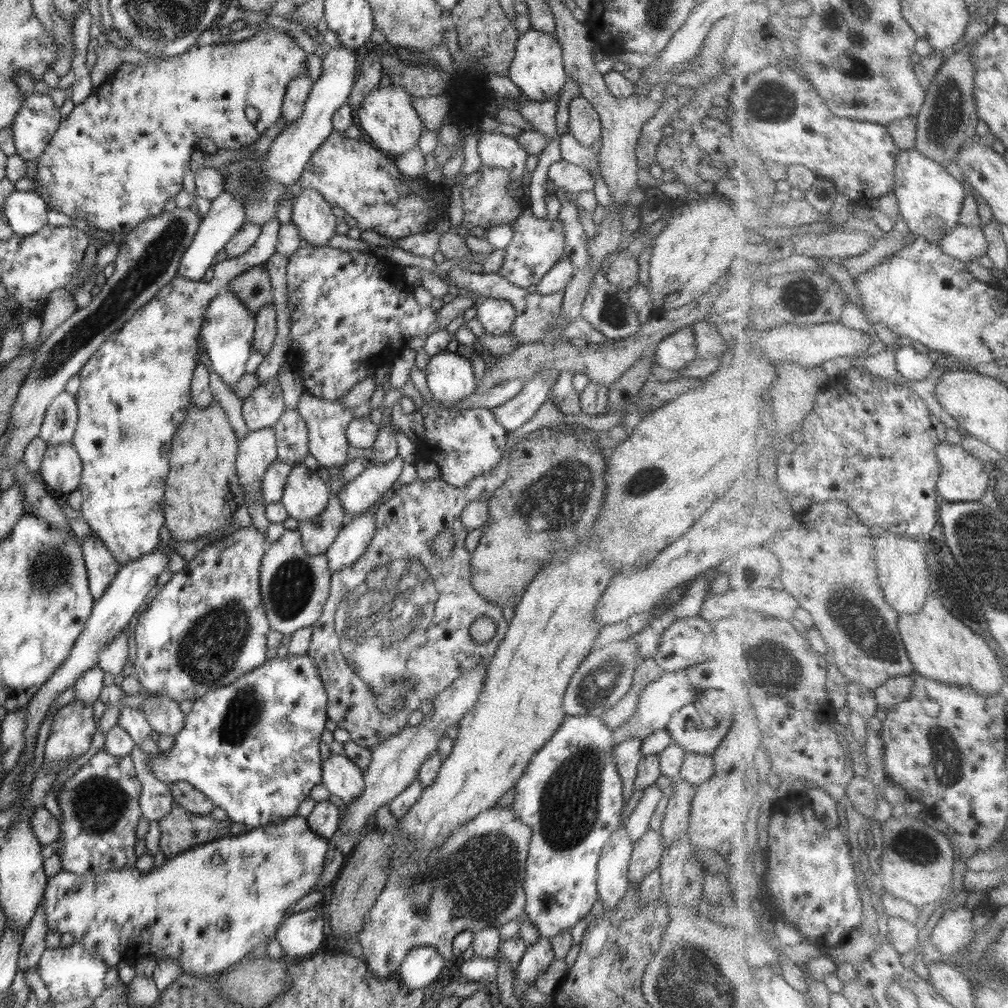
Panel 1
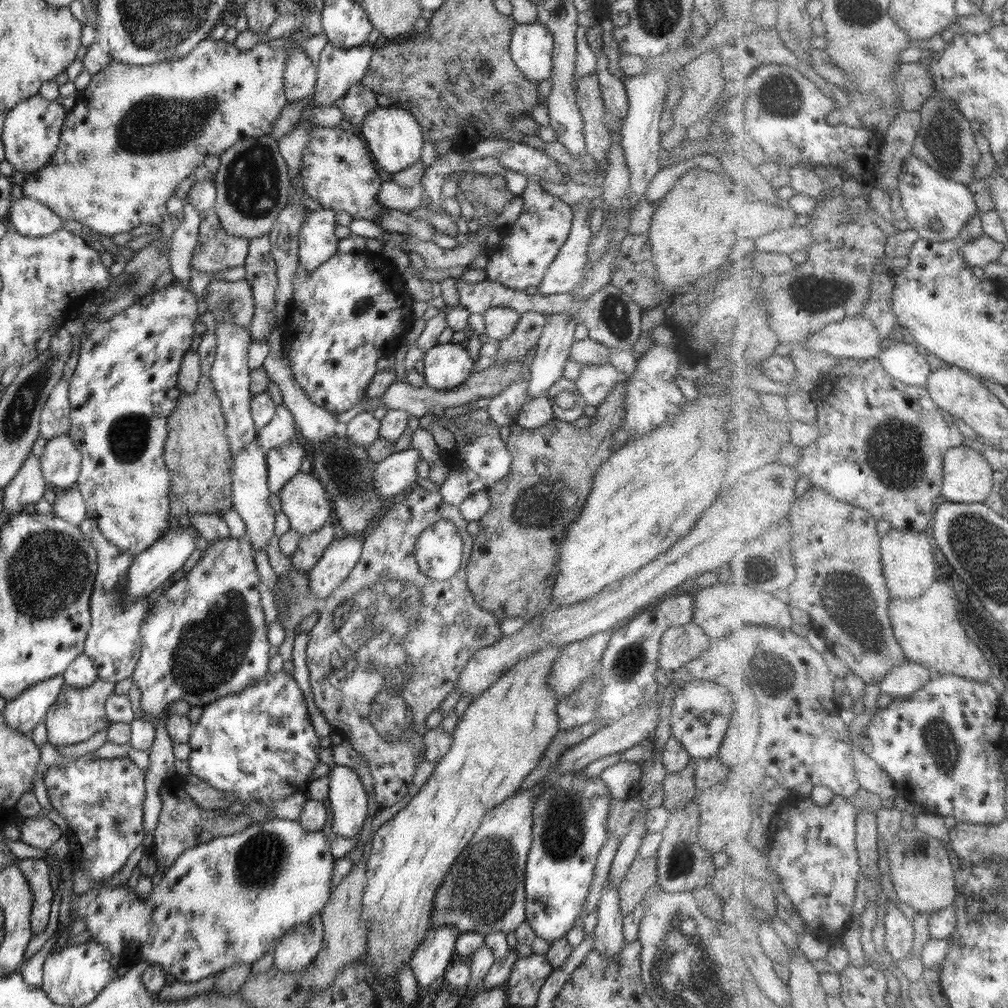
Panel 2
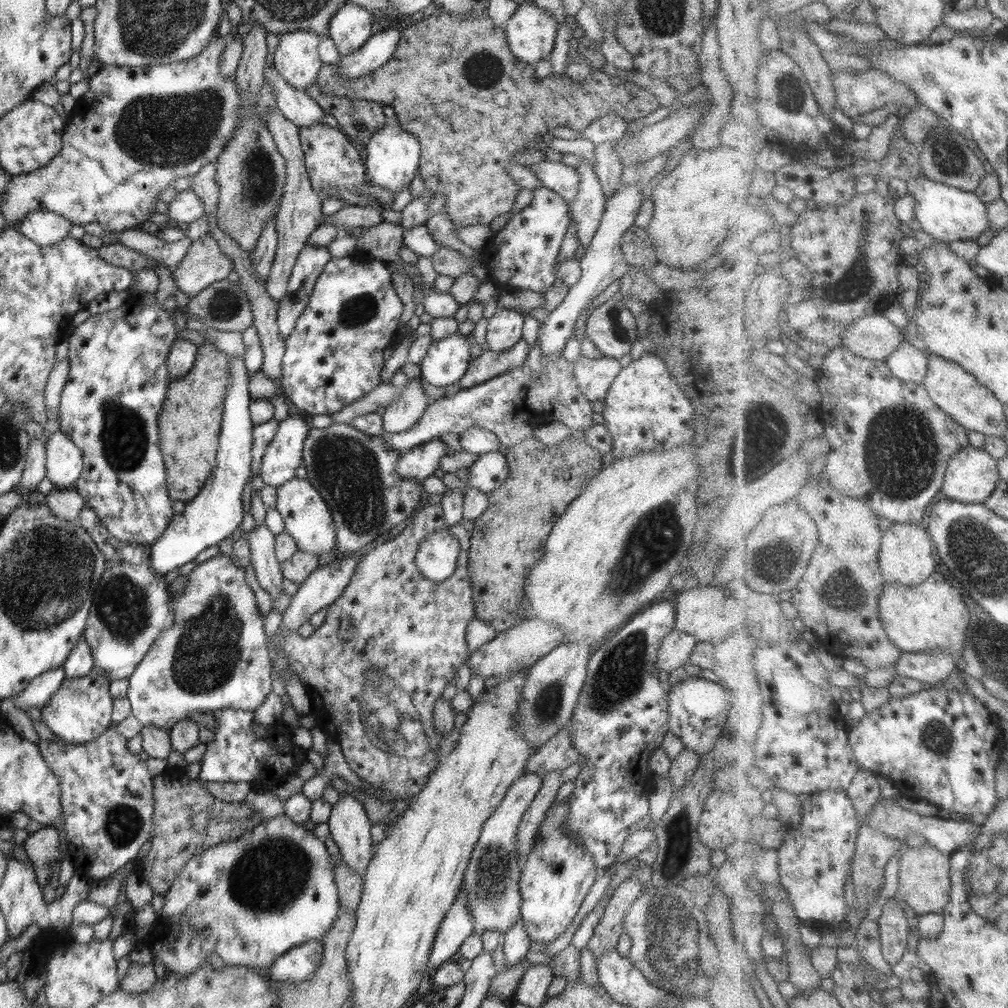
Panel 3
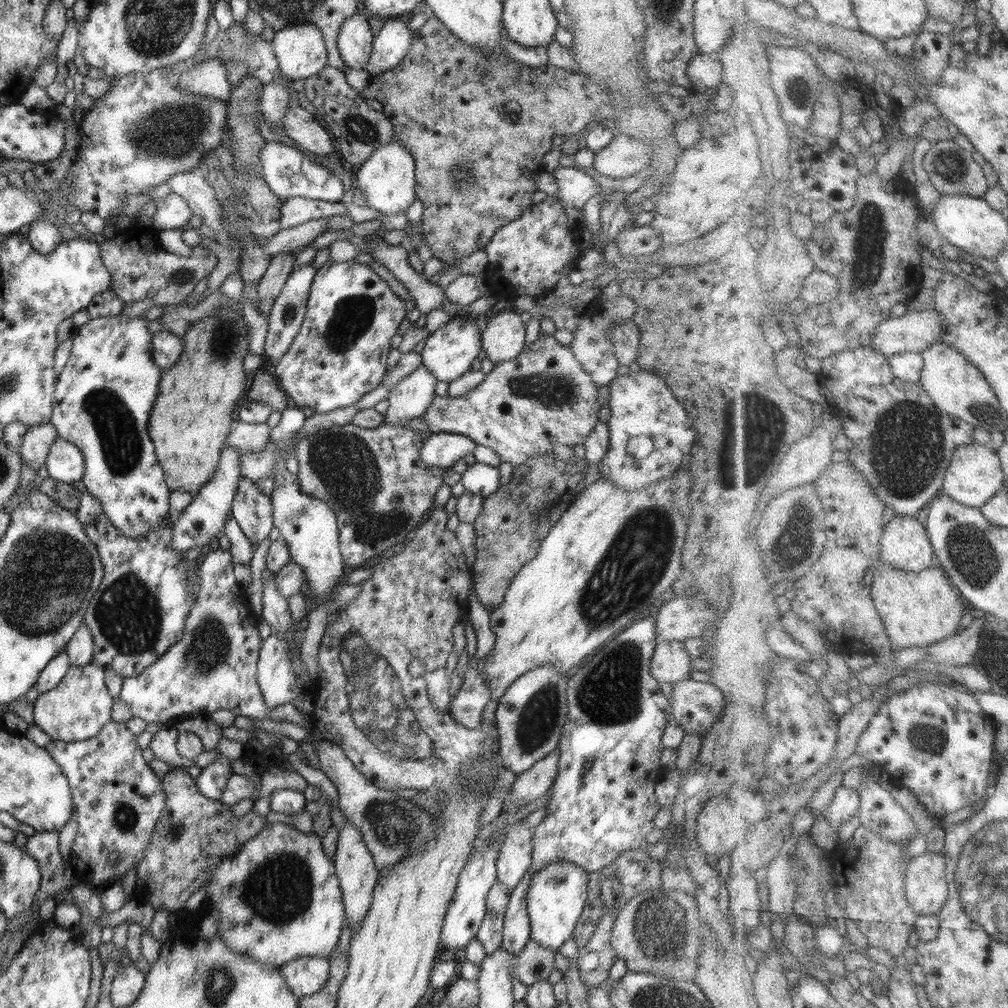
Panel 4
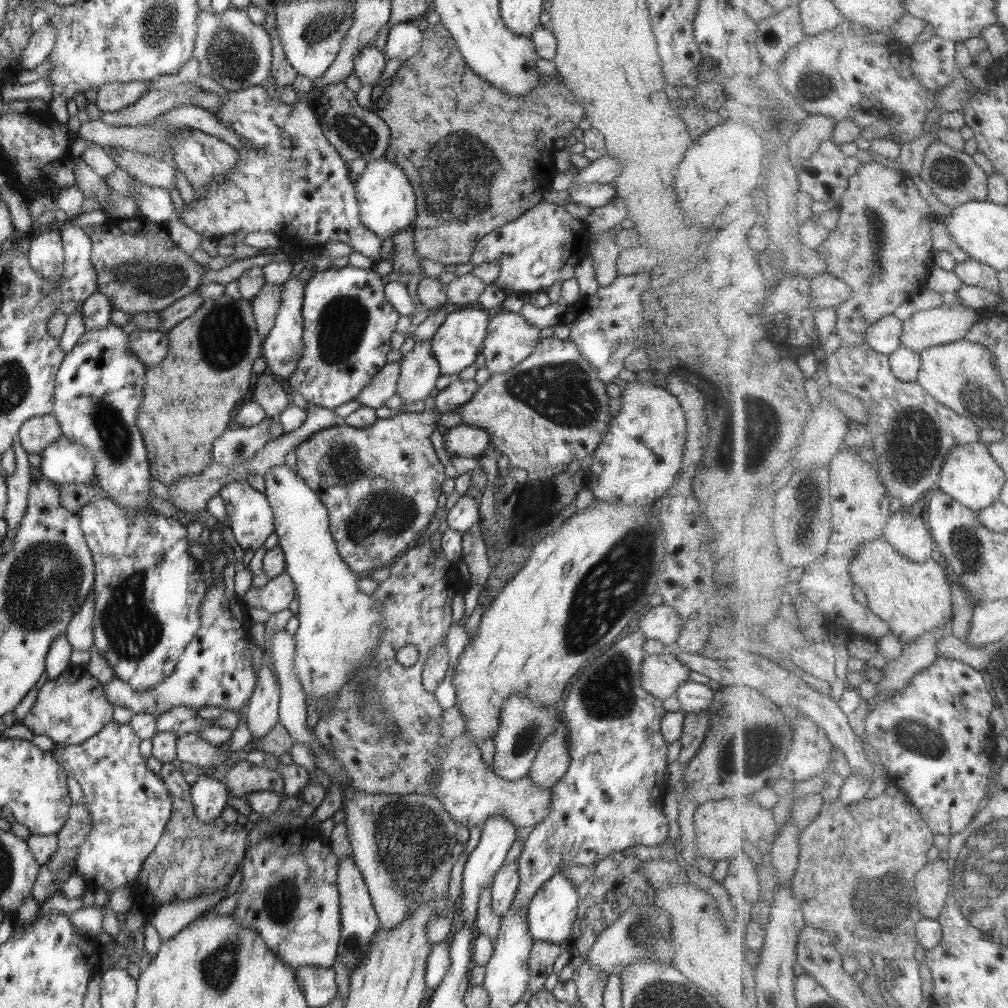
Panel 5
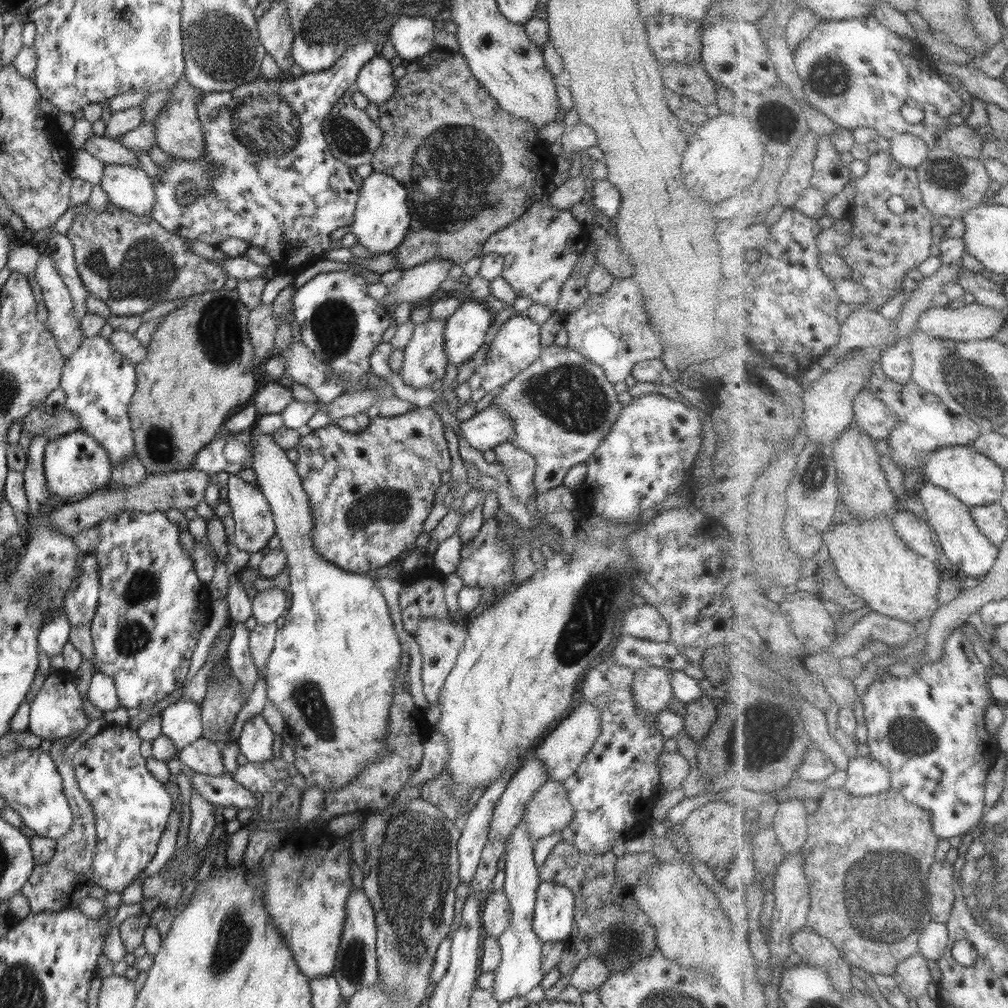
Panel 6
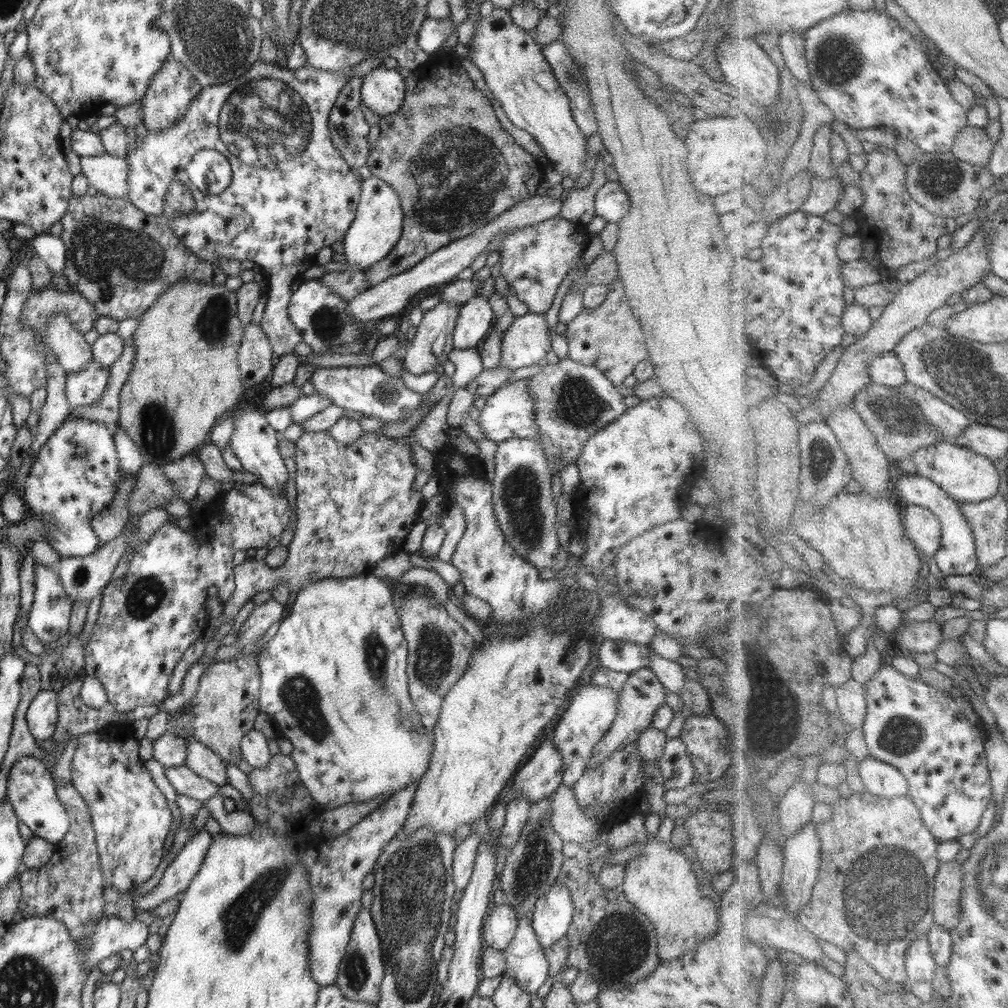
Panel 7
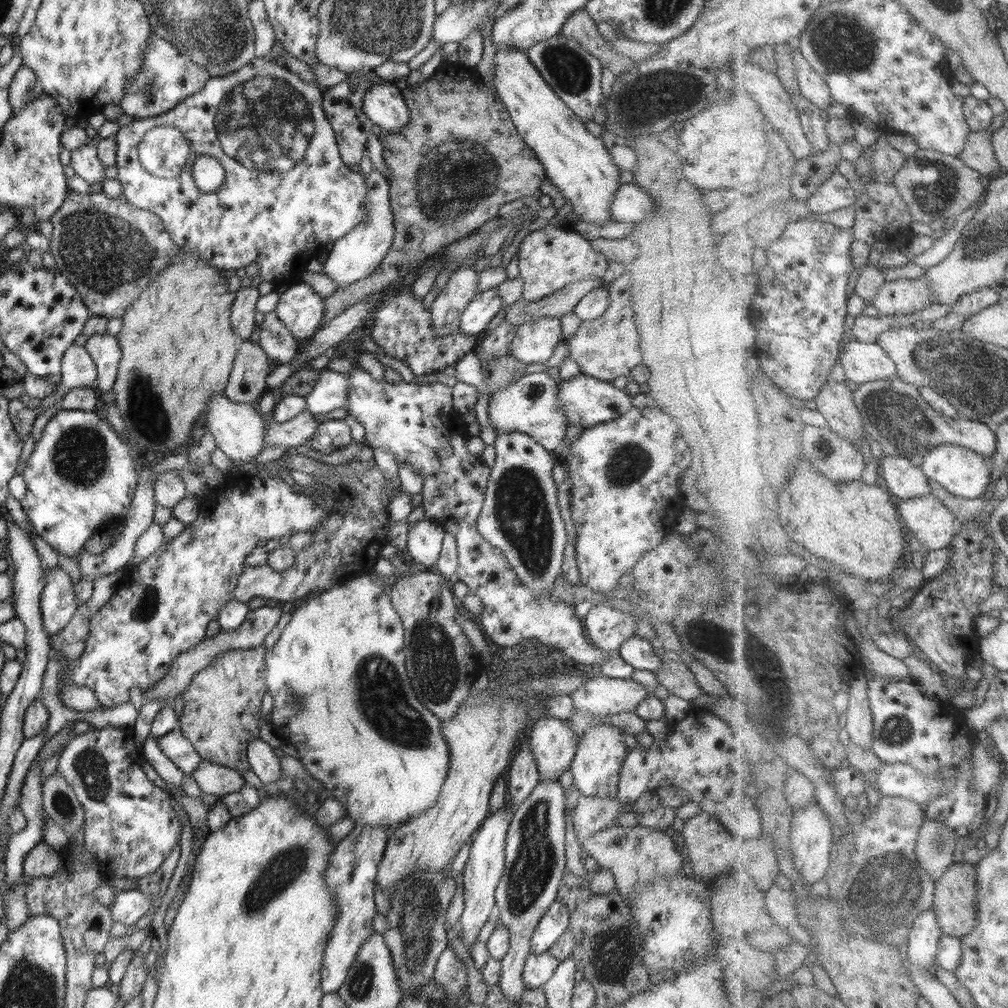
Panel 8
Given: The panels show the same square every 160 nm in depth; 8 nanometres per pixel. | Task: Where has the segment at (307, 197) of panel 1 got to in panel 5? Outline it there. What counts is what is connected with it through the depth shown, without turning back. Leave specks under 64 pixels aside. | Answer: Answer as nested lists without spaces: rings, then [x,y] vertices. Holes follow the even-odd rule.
[[[298,276],[290,279],[282,288],[281,305],[276,315],[275,325],[262,343],[262,354],[267,363],[267,372],[280,380],[289,380],[297,370],[297,360],[303,351],[303,303],[305,284],[298,282]]]

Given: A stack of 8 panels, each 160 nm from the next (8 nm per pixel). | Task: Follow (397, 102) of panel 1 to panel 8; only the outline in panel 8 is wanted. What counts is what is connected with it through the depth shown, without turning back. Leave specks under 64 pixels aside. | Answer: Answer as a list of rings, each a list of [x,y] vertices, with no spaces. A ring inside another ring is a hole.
[[[376,168],[366,174],[366,178],[368,185],[367,217],[354,230],[350,230],[346,236],[339,238],[334,243],[328,258],[323,263],[321,272],[330,276],[338,289],[346,288],[370,276],[391,249],[395,226],[394,215],[390,208],[389,181]]]

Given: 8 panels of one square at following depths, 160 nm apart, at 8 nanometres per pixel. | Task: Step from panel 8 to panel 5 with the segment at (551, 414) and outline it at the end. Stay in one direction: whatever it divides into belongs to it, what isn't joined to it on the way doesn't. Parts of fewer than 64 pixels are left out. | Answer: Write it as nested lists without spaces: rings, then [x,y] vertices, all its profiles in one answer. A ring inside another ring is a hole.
[[[460,423],[445,434],[444,446],[450,456],[480,458],[491,444],[491,434],[476,425]]]

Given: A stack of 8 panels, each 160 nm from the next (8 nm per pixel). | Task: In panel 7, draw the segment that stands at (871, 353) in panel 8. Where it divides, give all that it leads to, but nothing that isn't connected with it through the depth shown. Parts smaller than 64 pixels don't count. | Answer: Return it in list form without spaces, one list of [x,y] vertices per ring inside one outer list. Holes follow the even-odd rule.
[[[895,351],[882,353],[869,362],[872,380],[891,387],[901,387],[909,382],[906,365]]]

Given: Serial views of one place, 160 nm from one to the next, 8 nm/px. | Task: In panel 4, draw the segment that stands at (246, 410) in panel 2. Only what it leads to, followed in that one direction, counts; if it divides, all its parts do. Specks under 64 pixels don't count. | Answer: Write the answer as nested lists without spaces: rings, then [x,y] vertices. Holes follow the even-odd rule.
[[[226,444],[222,446],[218,469],[214,477],[194,496],[192,502],[178,516],[178,520],[174,524],[170,523],[173,534],[172,546],[175,551],[183,554],[190,548],[203,547],[204,544],[215,542],[222,534],[226,520],[232,516],[232,501],[238,492],[238,484],[242,480],[240,458],[242,455],[236,449]]]

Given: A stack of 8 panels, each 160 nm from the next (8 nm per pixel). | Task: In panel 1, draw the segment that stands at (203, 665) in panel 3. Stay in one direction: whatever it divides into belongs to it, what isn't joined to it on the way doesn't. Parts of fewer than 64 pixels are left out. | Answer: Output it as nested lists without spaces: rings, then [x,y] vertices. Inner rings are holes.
[[[254,526],[248,528],[240,528],[224,535],[218,542],[212,542],[211,545],[206,545],[194,559],[188,561],[184,570],[175,572],[172,575],[170,582],[165,586],[160,587],[159,594],[150,602],[145,605],[143,610],[139,613],[138,622],[134,626],[134,644],[136,644],[136,660],[134,660],[135,672],[138,675],[137,679],[147,692],[151,694],[163,694],[172,700],[180,703],[183,700],[198,700],[204,696],[209,690],[220,688],[221,686],[228,686],[240,678],[243,674],[262,666],[268,658],[268,646],[266,645],[266,635],[271,630],[269,620],[267,619],[266,608],[264,608],[261,601],[261,593],[259,586],[259,572],[262,557],[267,551],[265,546],[266,538],[264,534],[260,534]]]

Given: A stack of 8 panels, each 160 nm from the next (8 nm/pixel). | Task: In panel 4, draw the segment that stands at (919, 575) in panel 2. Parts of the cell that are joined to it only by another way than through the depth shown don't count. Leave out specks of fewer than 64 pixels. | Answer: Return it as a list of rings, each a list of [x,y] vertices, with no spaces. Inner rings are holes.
[[[897,515],[888,524],[883,538],[882,560],[889,565],[896,565],[903,571],[921,573],[939,563],[934,543],[931,541],[928,526],[917,517]]]

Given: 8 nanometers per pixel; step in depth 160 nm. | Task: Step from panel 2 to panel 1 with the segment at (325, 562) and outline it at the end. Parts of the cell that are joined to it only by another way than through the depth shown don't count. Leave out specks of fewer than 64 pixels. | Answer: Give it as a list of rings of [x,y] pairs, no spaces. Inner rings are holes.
[[[373,509],[347,521],[325,552],[330,572],[338,572],[359,560],[371,542],[374,532],[376,521]]]

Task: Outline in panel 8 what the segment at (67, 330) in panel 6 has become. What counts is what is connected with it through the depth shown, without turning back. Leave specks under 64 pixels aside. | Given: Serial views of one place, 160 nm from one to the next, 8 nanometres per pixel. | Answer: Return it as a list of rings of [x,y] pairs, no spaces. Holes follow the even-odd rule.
[[[73,344],[66,349],[61,360],[61,381],[54,391],[41,401],[36,412],[39,414],[47,407],[60,403],[62,397],[73,388],[95,388],[97,368],[93,358],[84,346]]]

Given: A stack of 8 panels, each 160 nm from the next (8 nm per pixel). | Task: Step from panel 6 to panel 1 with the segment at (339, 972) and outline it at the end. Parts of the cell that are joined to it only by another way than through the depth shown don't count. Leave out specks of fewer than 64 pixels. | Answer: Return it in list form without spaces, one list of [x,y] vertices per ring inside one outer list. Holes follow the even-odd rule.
[[[332,754],[322,761],[321,783],[344,804],[354,802],[365,789],[363,770],[344,754]]]

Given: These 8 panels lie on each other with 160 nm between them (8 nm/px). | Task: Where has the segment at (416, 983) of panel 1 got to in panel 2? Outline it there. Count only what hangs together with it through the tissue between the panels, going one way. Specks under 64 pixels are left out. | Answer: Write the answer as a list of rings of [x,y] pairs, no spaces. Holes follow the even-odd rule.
[[[435,928],[418,944],[408,963],[418,980],[417,989],[430,986],[456,960],[454,948],[458,934],[453,928]]]

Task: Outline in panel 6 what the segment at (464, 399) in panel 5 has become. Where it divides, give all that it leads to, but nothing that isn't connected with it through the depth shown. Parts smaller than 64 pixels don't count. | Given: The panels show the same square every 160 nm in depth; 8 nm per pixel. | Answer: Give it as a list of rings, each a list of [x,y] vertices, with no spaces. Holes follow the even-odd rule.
[[[440,397],[430,406],[419,405],[416,411],[396,416],[394,418],[384,418],[377,416],[370,419],[368,428],[358,433],[346,432],[337,424],[329,424],[318,428],[305,436],[300,437],[295,450],[298,452],[298,461],[295,462],[297,474],[302,478],[302,487],[308,495],[310,509],[312,509],[312,519],[314,519],[314,528],[310,532],[311,541],[316,554],[319,554],[324,560],[335,564],[338,568],[356,574],[371,574],[380,566],[387,566],[394,560],[398,560],[415,550],[423,538],[424,522],[432,511],[436,490],[443,484],[441,474],[449,472],[451,469],[451,456],[448,449],[448,441],[444,437],[444,425],[440,421],[436,410],[440,405],[448,407],[448,402]]]

